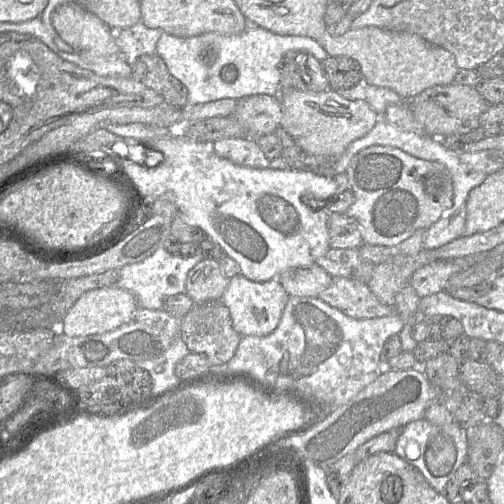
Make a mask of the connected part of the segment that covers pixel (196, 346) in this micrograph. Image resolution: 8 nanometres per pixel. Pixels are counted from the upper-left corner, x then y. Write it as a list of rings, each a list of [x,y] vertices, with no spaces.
[[[221,300],[194,304],[180,319],[180,336],[190,352],[206,357],[212,366],[226,364],[235,354],[242,337],[233,329],[229,311]]]

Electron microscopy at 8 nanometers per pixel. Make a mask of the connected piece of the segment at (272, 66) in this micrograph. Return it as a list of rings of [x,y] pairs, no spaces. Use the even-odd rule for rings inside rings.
[[[249,24],[237,35],[209,33],[179,38],[163,33],[156,48],[156,54],[164,60],[170,73],[187,88],[189,106],[255,95],[279,96],[279,63],[289,51],[307,52],[320,62],[328,57],[320,44],[309,37],[279,35]],[[203,50],[214,50],[216,55],[210,61],[205,60],[201,56]]]

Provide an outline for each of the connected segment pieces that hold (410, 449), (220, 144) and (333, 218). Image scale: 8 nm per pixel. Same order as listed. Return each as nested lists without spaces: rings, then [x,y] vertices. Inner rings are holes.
[[[423,418],[408,423],[398,431],[394,453],[417,468],[436,492],[444,494],[450,479],[462,465],[467,463],[467,429],[455,421],[446,425],[434,425]]]
[[[226,138],[213,143],[214,153],[223,159],[241,167],[265,169],[269,160],[259,148],[255,139]]]
[[[330,212],[327,230],[331,248],[357,249],[363,244],[359,223],[351,217]]]

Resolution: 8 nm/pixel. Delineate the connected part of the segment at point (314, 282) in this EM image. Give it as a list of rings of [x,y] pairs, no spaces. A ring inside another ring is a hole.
[[[319,266],[289,269],[277,277],[289,296],[318,298],[332,278]]]

